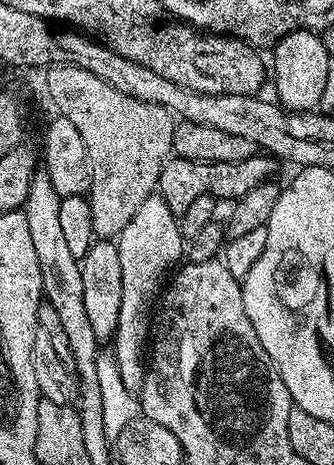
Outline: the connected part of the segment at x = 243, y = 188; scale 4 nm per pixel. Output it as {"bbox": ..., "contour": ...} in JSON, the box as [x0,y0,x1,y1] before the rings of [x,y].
{"bbox":[156,152,279,215],"contour":[[[258,152],[247,156],[247,160],[238,162],[200,162],[199,160],[187,160],[186,158],[170,157],[163,164],[163,172],[157,181],[156,193],[171,208],[171,212],[181,215],[187,212],[190,204],[198,196],[211,196],[218,200],[240,200],[251,192],[251,188],[259,188],[259,184],[270,181],[279,167],[278,159]]]}

